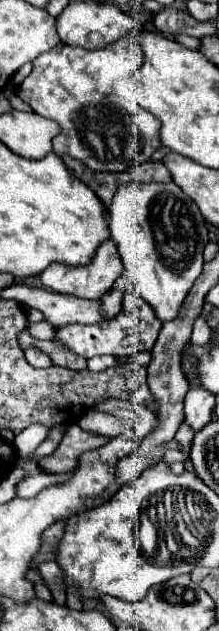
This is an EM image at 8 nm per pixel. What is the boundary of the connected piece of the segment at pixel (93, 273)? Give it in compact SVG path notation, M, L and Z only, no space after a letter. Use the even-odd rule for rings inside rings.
M104 242L98 252L96 258L88 264L88 266L80 266L80 268L70 268L70 266L48 266L48 270L40 276L44 288L58 292L58 294L70 294L70 296L78 296L78 298L86 298L86 300L100 300L116 282L116 278L122 274L122 262L120 256L116 254L116 246L114 242Z

